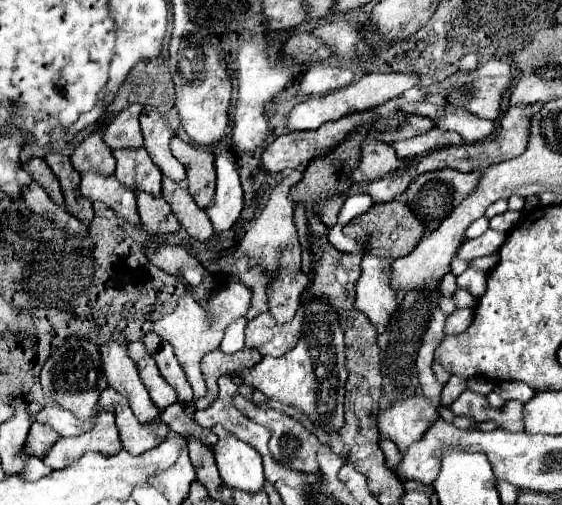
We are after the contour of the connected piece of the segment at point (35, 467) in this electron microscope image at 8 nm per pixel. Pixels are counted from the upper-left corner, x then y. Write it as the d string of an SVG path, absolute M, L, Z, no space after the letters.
M30 457L28 463L26 463L26 469L24 469L22 479L26 479L26 481L36 481L36 479L46 477L46 475L50 475L50 473L52 473L52 469L48 469L48 467L42 463L42 459Z

